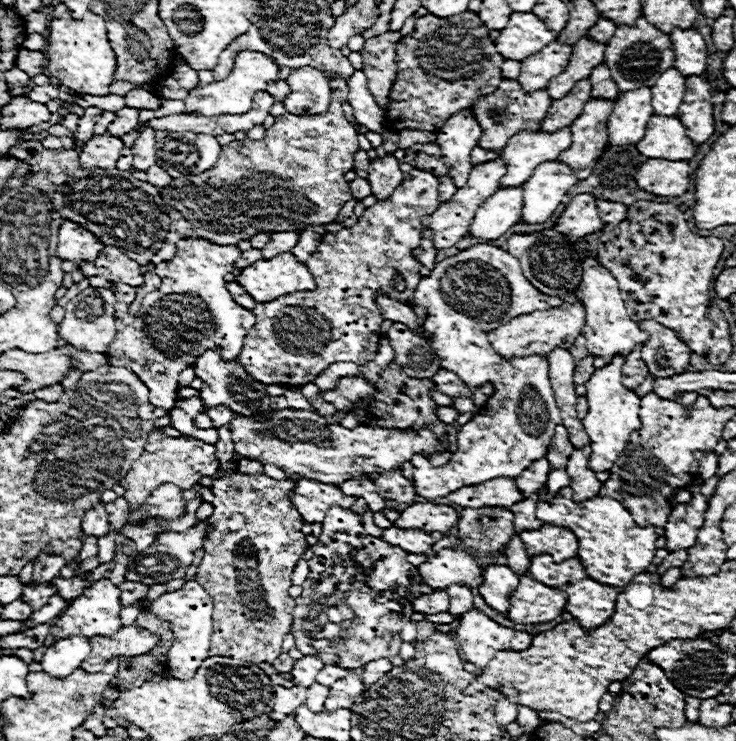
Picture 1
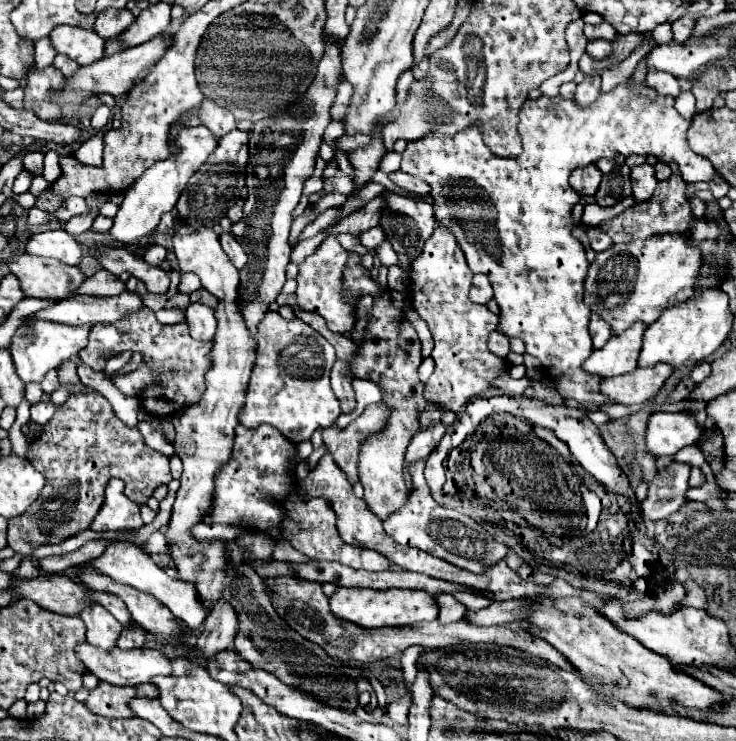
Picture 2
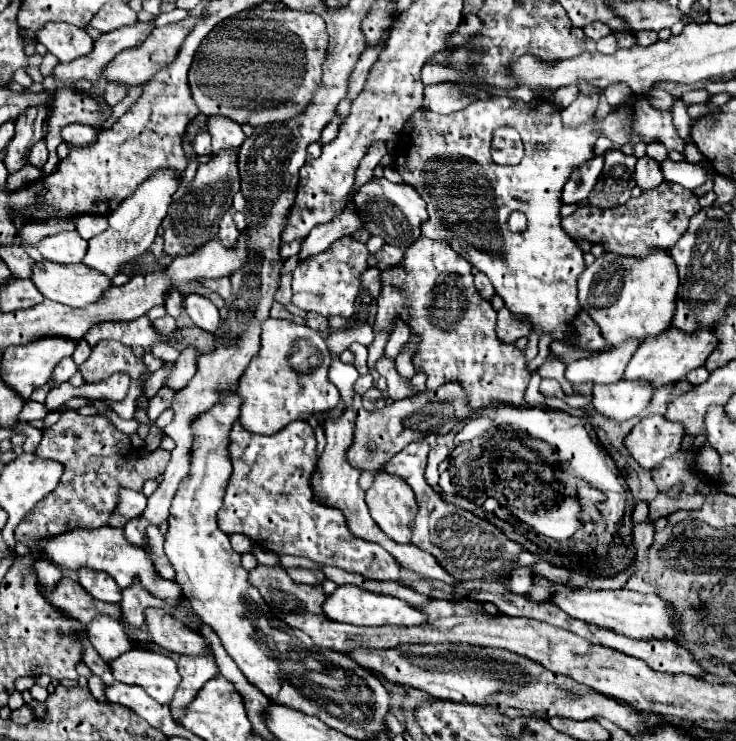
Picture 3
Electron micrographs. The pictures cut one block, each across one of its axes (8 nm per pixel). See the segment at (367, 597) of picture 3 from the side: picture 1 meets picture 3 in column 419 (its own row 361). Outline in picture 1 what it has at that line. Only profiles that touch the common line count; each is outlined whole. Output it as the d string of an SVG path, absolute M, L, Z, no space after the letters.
M616 354L604 368L596 368L590 382L586 382L586 398L588 398L588 414L582 420L582 426L586 434L590 434L590 470L594 472L606 472L616 462L620 452L624 450L624 444L628 442L630 432L638 430L640 424L640 398L622 384L622 366L624 356Z

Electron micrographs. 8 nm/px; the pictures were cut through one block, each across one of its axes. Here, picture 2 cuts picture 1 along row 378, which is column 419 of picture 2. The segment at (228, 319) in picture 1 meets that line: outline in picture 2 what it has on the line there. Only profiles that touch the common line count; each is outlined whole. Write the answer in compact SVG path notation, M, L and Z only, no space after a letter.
M622 82L618 84L614 90L610 92L602 92L592 104L588 106L580 106L574 98L562 98L562 96L556 96L556 98L550 98L550 96L542 96L538 100L526 100L519 111L519 124L518 132L522 139L523 152L516 158L498 158L484 142L482 142L482 134L480 130L476 128L468 128L468 130L462 130L460 134L454 134L454 136L440 136L440 134L428 134L428 138L422 138L420 142L408 142L406 144L406 150L402 152L402 172L410 174L410 176L416 176L416 178L422 178L426 180L430 186L432 186L432 196L434 196L434 210L436 210L436 224L440 226L448 226L454 234L456 234L456 240L460 244L460 248L464 250L464 254L468 256L468 266L474 274L486 274L492 288L494 288L494 300L498 302L500 306L500 324L498 324L498 332L502 334L508 334L508 336L514 336L514 338L520 338L524 340L526 344L526 352L534 358L540 360L542 364L542 370L544 370L544 376L556 384L558 392L562 398L574 398L576 402L580 402L584 406L586 412L596 412L600 410L604 404L614 404L610 398L602 396L600 392L600 382L602 378L600 376L592 376L588 374L582 364L584 360L592 354L592 338L590 338L590 332L588 332L588 322L590 322L590 316L592 316L592 310L584 304L584 278L588 274L588 260L586 260L586 254L584 254L584 248L582 244L572 236L572 208L574 204L578 204L580 200L580 194L574 192L568 184L568 178L572 174L572 170L580 168L580 166L588 166L592 162L596 162L598 158L616 158L616 154L622 154L624 158L632 156L632 154L640 154L640 156L656 156L658 160L662 160L664 164L674 164L678 166L680 170L680 176L684 178L684 182L692 184L692 182L710 182L710 178L716 174L716 170L712 170L712 164L710 160L706 160L704 156L698 156L690 150L688 146L688 140L686 140L686 132L690 128L690 122L684 120L676 108L674 108L674 96L662 96L658 94L654 88L650 88L646 82L640 82L640 84L628 84L628 82Z

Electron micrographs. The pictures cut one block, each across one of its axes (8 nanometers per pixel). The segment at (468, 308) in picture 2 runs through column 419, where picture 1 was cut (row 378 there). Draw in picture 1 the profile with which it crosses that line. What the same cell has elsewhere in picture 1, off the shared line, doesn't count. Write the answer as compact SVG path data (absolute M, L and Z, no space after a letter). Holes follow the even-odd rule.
M412 168L408 174L404 174L402 184L386 200L378 200L374 206L366 208L352 228L326 232L316 252L306 262L310 274L316 280L316 290L286 294L282 298L276 298L274 302L256 304L254 308L256 324L250 328L250 334L244 338L244 346L238 356L238 362L246 366L246 372L252 374L262 384L302 386L306 382L312 382L332 362L354 362L362 366L374 360L376 352L358 352L358 334L362 336L366 332L378 334L380 324L384 320L378 306L374 304L374 292L376 288L384 288L392 298L398 298L400 302L406 302L410 298L414 286L420 280L420 272L418 272L420 262L414 258L412 252L420 248L420 240L424 232L422 218L430 216L438 206L440 206L438 178L426 170ZM396 272L402 274L406 282L406 290L402 292L394 288Z

